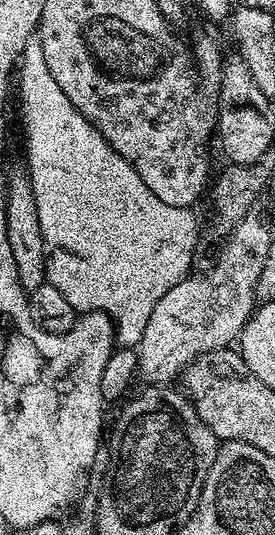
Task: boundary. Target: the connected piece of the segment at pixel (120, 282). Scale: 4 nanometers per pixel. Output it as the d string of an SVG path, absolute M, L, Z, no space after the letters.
M37 38L28 39L23 45L23 50L17 65L17 92L19 88L19 112L23 115L23 136L27 139L27 169L25 175L33 186L33 198L37 202L37 222L41 222L41 238L47 247L47 283L57 286L61 294L65 294L69 306L73 306L76 313L85 312L106 312L111 317L116 329L117 340L123 346L138 346L141 342L141 334L145 334L145 324L149 322L149 316L153 314L153 308L177 282L187 279L192 271L191 259L195 256L195 243L201 240L201 224L195 221L194 211L191 208L178 208L169 206L169 202L161 202L145 182L141 182L141 174L105 142L105 138L96 130L87 119L65 98L65 93L61 91L61 86L53 79L53 74L49 74L49 66L45 63L45 50L41 50L41 42Z

